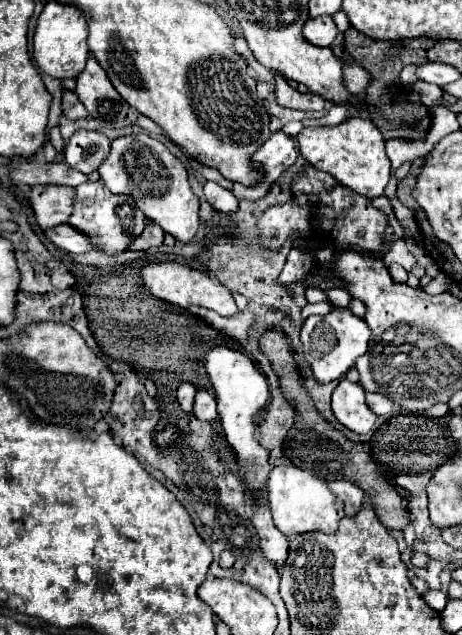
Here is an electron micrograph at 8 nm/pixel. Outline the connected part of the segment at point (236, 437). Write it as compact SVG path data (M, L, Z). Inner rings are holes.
M228 346L210 348L204 354L204 368L206 368L206 376L210 380L210 386L216 394L218 414L222 420L226 440L238 456L238 464L244 474L246 492L266 490L266 478L270 472L268 452L258 444L258 440L254 440L256 438L254 436L254 432L256 432L254 416L268 404L268 398L270 398L266 378L262 376L262 372L254 366L254 362L244 352L228 348Z

